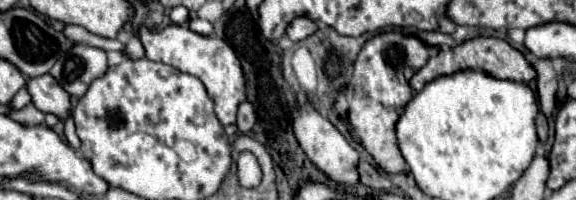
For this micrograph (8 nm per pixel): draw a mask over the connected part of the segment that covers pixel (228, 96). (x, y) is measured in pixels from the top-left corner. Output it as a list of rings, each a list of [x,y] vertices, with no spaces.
[[[169,24],[161,32],[149,32],[143,28],[141,42],[145,46],[149,60],[161,60],[163,64],[169,64],[185,74],[199,78],[205,84],[209,96],[215,100],[215,114],[221,120],[221,124],[235,124],[237,108],[243,100],[247,100],[247,90],[243,68],[227,42],[223,42],[217,36],[199,36],[197,32],[191,32],[187,26],[179,24]]]

